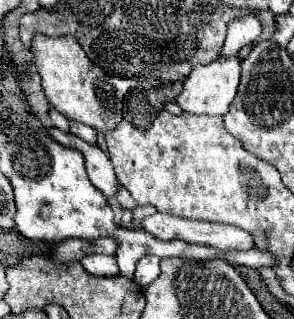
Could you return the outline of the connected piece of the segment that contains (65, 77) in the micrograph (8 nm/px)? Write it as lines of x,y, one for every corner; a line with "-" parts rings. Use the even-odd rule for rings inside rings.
35,33
33,43
31,43
31,53
33,53
33,63
41,75
41,85
43,91
49,99
49,103
63,113
67,119
81,121
85,125
91,125
93,129
107,131
113,129
121,121
121,107
123,107
123,97
129,89
141,87
141,89
151,89
151,87
161,87
162,81
159,79
121,79
121,77
111,77
111,81
101,73
95,75
93,69
95,65
87,59
87,53
79,45
75,37
49,37
45,33

